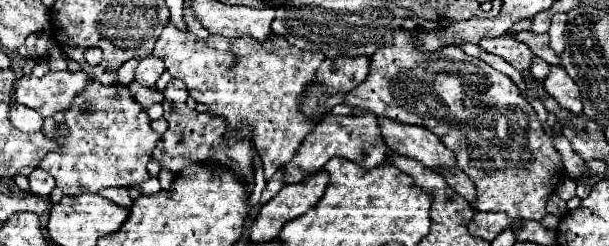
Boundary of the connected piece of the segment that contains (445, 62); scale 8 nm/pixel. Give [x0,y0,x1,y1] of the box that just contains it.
[344,31,564,221]

